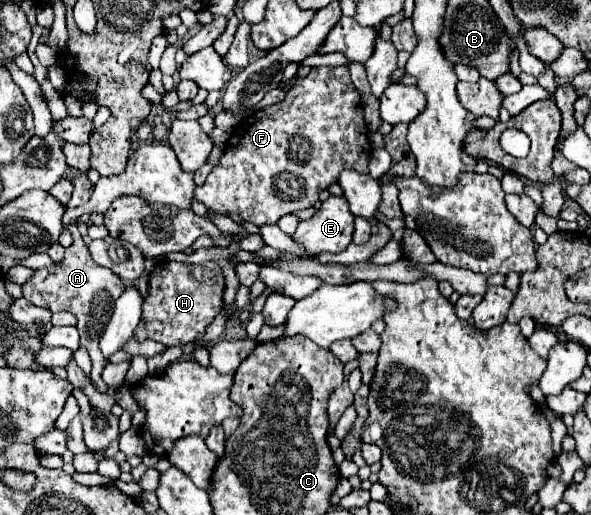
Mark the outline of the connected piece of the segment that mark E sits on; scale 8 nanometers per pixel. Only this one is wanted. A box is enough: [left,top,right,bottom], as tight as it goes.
[293,196,355,254]

